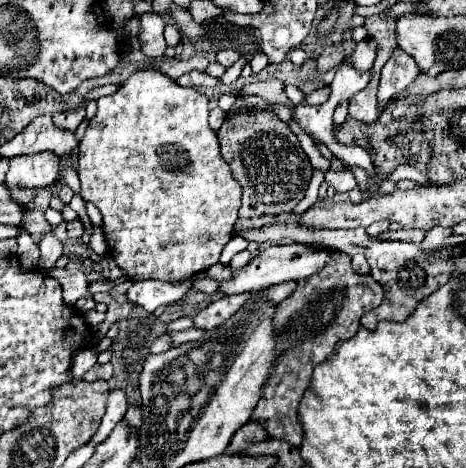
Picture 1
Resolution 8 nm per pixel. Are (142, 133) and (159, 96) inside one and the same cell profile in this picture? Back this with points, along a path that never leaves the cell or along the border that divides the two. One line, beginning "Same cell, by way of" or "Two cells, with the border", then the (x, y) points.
Same cell, by way of (152, 126)

